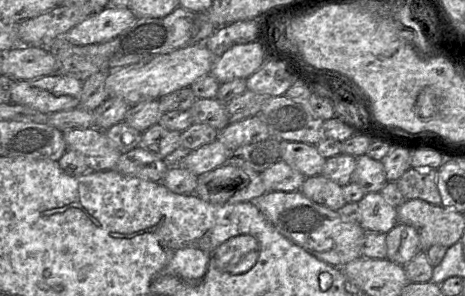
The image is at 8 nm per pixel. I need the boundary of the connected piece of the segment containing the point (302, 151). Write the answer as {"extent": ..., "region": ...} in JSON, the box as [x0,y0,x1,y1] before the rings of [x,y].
{"extent":[280,141,327,177],"region":[[[280,141],[280,157],[281,160],[288,163],[306,177],[321,174],[327,159],[318,152],[316,145],[294,141]]]}

